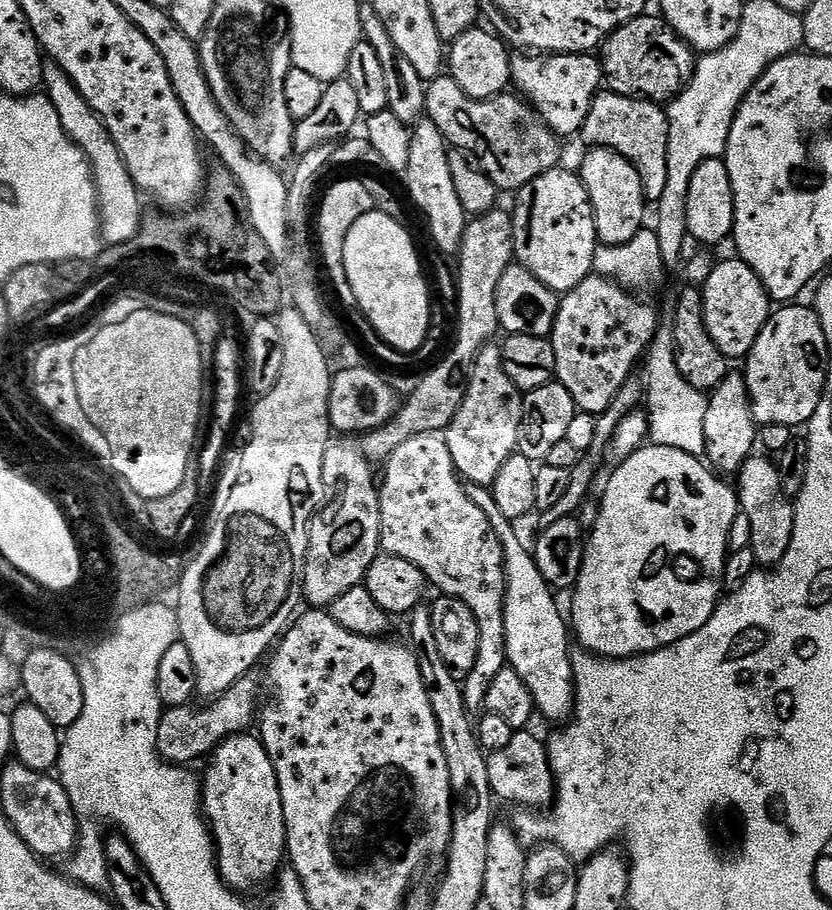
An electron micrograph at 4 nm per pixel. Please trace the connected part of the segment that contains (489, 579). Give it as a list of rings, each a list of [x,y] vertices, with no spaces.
[[[434,432],[418,434],[410,438],[410,442],[402,442],[402,446],[398,446],[398,450],[388,456],[383,468],[384,480],[382,476],[379,485],[381,549],[398,558],[406,558],[406,562],[414,562],[414,566],[422,570],[429,585],[433,589],[437,588],[437,593],[466,602],[466,606],[470,606],[470,614],[474,614],[474,622],[478,622],[478,658],[474,658],[474,666],[463,677],[462,685],[469,713],[479,713],[486,702],[490,682],[494,682],[498,670],[505,668],[508,663],[506,626],[503,624],[507,584],[502,546],[486,514],[478,510],[474,502],[470,502],[467,487],[459,475],[452,471],[454,458],[450,458],[450,446],[446,446],[443,435]]]

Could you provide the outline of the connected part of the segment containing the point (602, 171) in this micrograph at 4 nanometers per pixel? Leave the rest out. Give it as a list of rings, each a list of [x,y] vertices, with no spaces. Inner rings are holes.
[[[593,148],[585,153],[578,175],[592,203],[597,241],[600,244],[630,242],[630,238],[634,238],[634,234],[638,234],[646,224],[644,187],[638,178],[638,170],[634,170],[632,161],[609,148]]]

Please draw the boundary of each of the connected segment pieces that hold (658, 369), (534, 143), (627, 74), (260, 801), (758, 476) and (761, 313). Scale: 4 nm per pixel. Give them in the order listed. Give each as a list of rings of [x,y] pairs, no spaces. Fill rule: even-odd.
[[[668,326],[657,327],[656,337],[648,347],[648,384],[646,380],[646,413],[648,415],[648,440],[658,446],[670,446],[691,456],[704,456],[706,446],[706,406],[708,396],[699,392],[678,370],[676,347],[672,330]]]
[[[441,74],[435,80],[427,81],[426,87],[428,93],[424,110],[427,119],[432,120],[434,126],[438,126],[438,130],[442,130],[445,140],[451,147],[467,152],[487,172],[497,189],[504,191],[505,188],[509,194],[515,193],[530,182],[534,182],[534,178],[546,174],[561,163],[561,141],[537,114],[536,109],[525,103],[519,95],[501,94],[489,100],[475,100],[467,96],[458,86],[458,82],[448,74]]]
[[[645,14],[615,28],[604,41],[598,59],[611,91],[664,106],[688,85],[698,56],[663,18]]]
[[[252,734],[226,738],[214,749],[208,762],[208,769],[202,775],[202,815],[211,831],[212,842],[216,845],[216,863],[220,876],[233,892],[249,894],[263,884],[271,885],[281,871],[280,863],[286,860],[288,835],[278,778],[264,743]]]
[[[754,454],[738,473],[738,499],[740,511],[750,518],[750,547],[754,550],[754,558],[761,569],[771,570],[786,558],[786,550],[790,550],[790,538],[794,534],[795,503],[782,490],[780,469],[768,460],[764,454]]]
[[[731,258],[724,260],[708,276],[708,281],[702,284],[704,293],[704,317],[706,330],[710,338],[714,338],[714,346],[722,350],[729,361],[747,357],[754,346],[762,326],[766,326],[770,315],[768,291],[762,286],[758,274],[750,270],[745,260]]]

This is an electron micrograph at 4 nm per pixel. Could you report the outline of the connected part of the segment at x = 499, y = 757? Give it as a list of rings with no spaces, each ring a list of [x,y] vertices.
[[[513,731],[510,743],[487,757],[489,784],[493,797],[508,804],[521,804],[524,810],[544,810],[553,803],[556,795],[556,777],[548,761],[548,749],[543,739],[531,736],[531,731]]]

